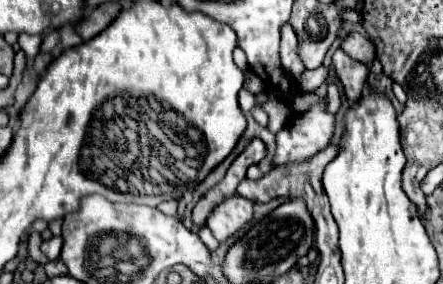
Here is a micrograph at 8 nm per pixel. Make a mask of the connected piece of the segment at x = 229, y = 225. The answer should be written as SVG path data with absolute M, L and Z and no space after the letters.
M240 195L226 197L220 205L212 209L206 219L206 225L218 241L226 241L252 219L252 205L254 203Z

